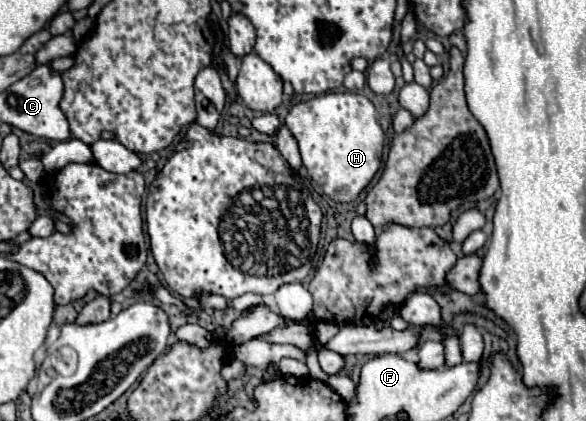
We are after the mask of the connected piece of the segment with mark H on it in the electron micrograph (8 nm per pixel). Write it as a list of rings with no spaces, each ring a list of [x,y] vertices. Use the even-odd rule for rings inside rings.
[[[328,92],[320,94],[308,102],[298,102],[292,106],[292,110],[286,116],[286,126],[296,136],[302,162],[310,174],[310,178],[322,186],[324,194],[332,198],[334,202],[352,202],[360,196],[360,192],[370,184],[374,174],[380,170],[382,160],[382,148],[384,148],[384,132],[378,124],[376,108],[374,104],[354,92]]]

